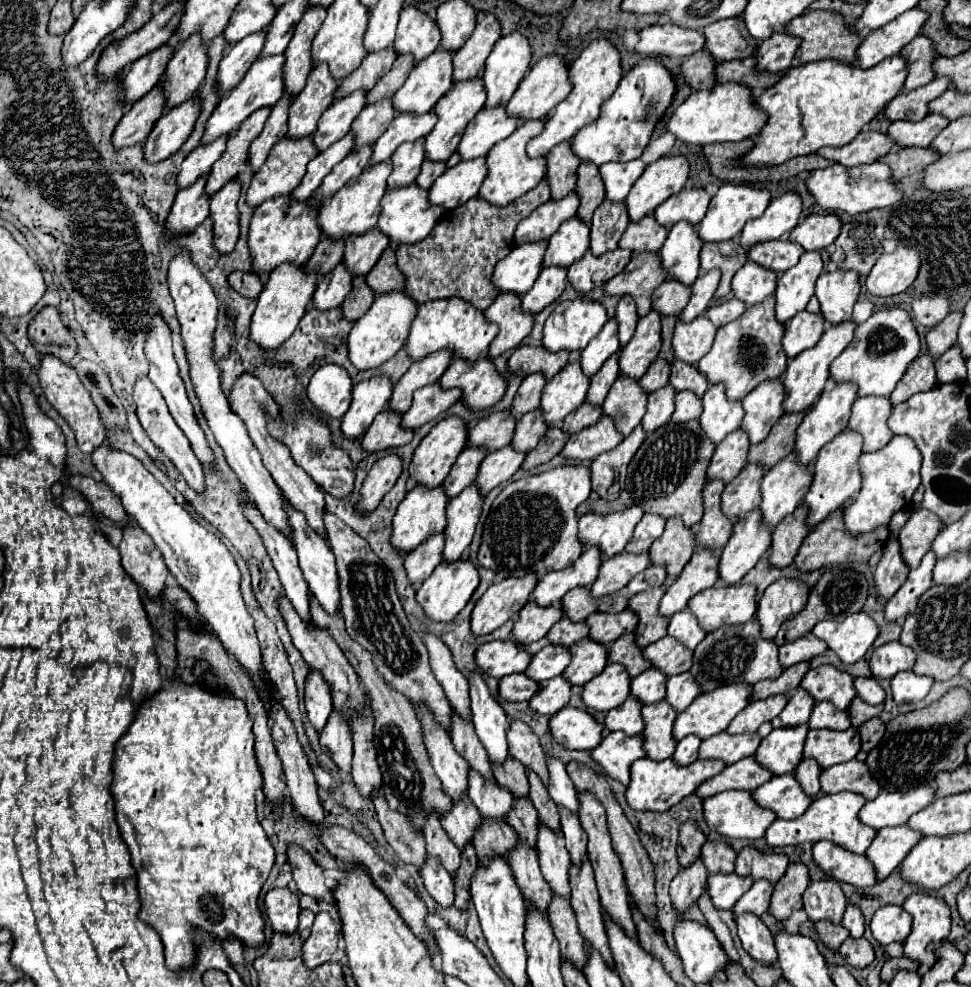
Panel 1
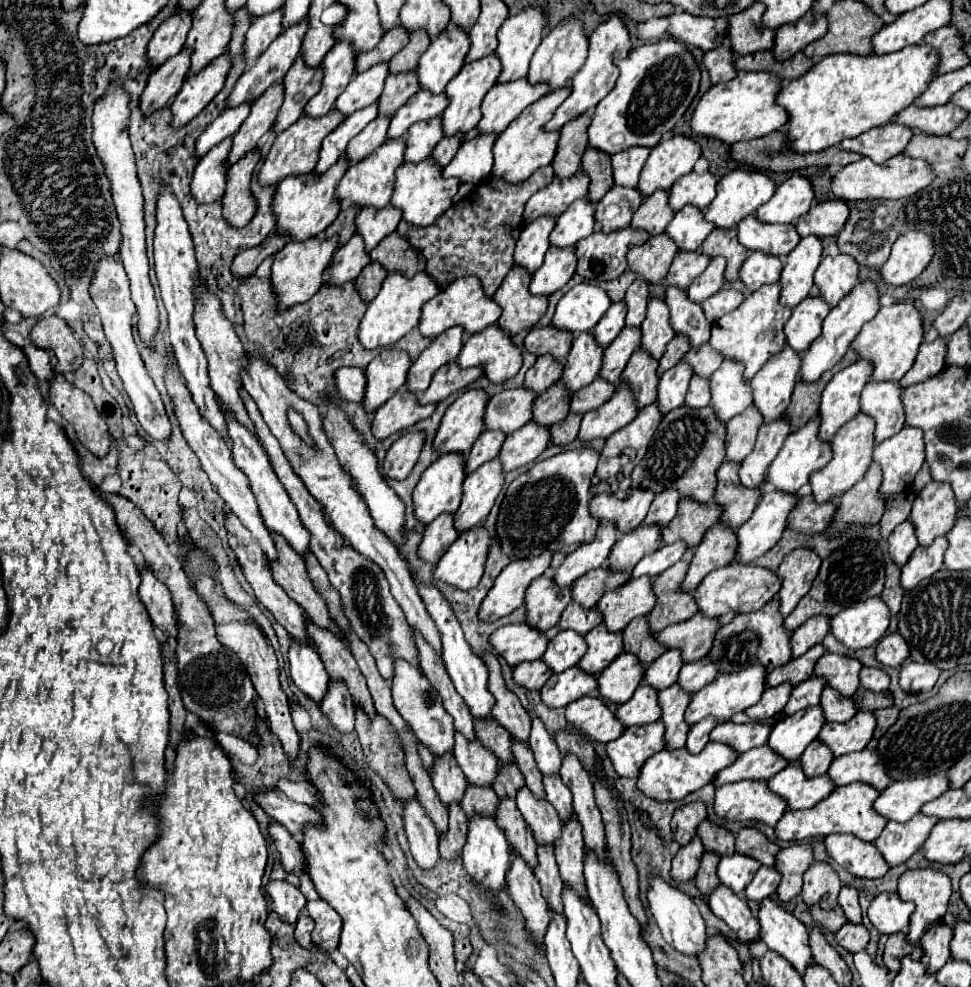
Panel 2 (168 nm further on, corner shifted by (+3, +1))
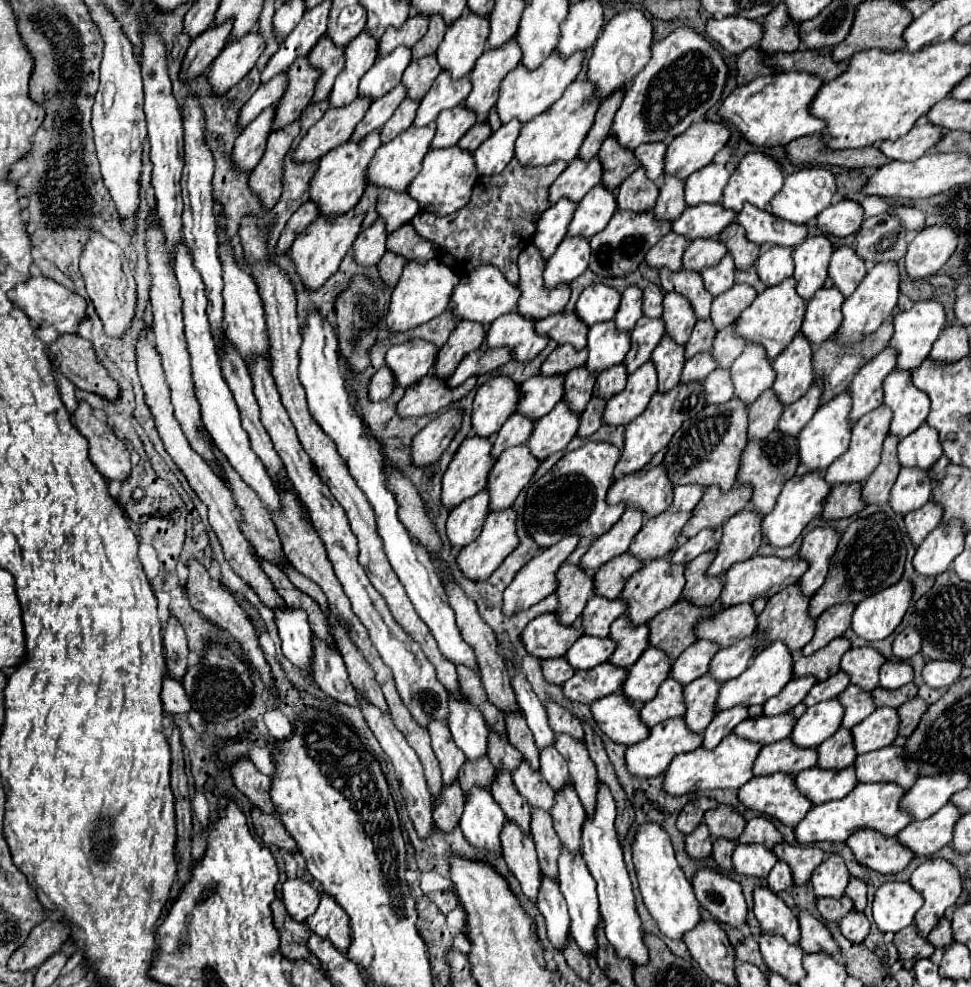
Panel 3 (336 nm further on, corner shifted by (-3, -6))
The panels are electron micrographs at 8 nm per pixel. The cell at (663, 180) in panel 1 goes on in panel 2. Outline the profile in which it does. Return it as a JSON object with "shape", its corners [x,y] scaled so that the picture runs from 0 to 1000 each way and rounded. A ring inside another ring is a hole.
{"shape":[[[697,136],[681,142],[675,150],[670,150],[670,156],[662,168],[656,188],[658,195],[662,199],[668,199],[679,190],[689,193],[699,178],[714,172],[720,158],[722,148],[708,138]]]}

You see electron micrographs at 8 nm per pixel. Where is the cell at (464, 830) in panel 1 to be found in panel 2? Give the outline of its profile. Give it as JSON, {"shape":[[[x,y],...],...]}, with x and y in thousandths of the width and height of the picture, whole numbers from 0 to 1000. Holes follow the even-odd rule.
{"shape":[[[448,766],[444,790],[456,815],[462,817],[464,813],[475,813],[481,798],[481,790],[467,766]]]}

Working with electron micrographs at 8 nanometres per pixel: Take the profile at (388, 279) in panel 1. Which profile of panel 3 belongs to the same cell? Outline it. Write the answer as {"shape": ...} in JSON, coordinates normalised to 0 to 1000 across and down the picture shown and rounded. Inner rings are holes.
{"shape":[[[419,226],[411,234],[405,234],[399,240],[399,254],[417,260],[419,264],[429,264],[429,266],[440,266],[450,258],[448,248],[440,246],[438,242],[432,242],[427,232]]]}

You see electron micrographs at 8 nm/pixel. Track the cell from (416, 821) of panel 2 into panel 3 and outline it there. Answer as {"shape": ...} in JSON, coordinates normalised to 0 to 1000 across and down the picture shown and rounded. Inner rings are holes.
{"shape":[[[368,704],[368,708],[370,708],[372,720],[376,724],[376,730],[378,730],[380,739],[384,741],[384,745],[392,753],[392,759],[396,761],[396,765],[403,769],[403,773],[407,777],[407,785],[409,785],[409,791],[411,791],[411,797],[413,797],[413,805],[415,805],[415,812],[419,816],[421,828],[427,836],[427,842],[429,842],[432,850],[442,850],[444,844],[446,844],[446,838],[448,838],[448,834],[446,834],[446,810],[444,810],[444,803],[440,799],[440,791],[438,791],[436,777],[432,773],[429,763],[419,755],[419,749],[415,749],[415,743],[405,735],[405,730],[401,726],[396,726],[388,716],[382,716],[374,706]]]}

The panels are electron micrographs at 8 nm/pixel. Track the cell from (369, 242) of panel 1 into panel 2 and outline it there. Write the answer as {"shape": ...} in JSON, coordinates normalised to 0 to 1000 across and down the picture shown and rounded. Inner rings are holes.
{"shape":[[[396,209],[392,215],[384,215],[384,211],[372,211],[368,217],[368,235],[374,239],[378,255],[382,255],[384,249],[390,247],[399,237],[407,235],[411,223],[413,215],[409,215],[405,209]]]}

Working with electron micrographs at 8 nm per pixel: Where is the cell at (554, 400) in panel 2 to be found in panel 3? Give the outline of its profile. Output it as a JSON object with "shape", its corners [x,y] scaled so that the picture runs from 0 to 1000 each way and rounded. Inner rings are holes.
{"shape":[[[602,372],[588,376],[588,380],[582,380],[582,400],[578,406],[584,406],[588,416],[600,418],[611,396],[613,380],[605,380]]]}

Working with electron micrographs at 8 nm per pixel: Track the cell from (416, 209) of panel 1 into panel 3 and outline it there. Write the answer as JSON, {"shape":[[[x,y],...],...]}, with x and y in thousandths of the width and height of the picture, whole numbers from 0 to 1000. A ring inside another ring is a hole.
{"shape":[[[473,149],[444,151],[438,157],[434,173],[423,183],[419,196],[432,206],[434,214],[446,216],[448,220],[460,220],[460,218],[469,216],[471,212],[479,210],[483,206],[489,183],[491,183],[491,173],[489,173],[489,165],[487,165],[485,155],[481,155]]]}

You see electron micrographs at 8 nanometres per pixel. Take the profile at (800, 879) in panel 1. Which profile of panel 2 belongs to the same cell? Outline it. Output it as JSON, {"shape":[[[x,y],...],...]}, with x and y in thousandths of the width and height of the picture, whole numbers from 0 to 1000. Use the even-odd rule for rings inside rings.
{"shape":[[[817,855],[804,859],[798,867],[798,879],[804,883],[804,896],[800,900],[800,910],[804,914],[817,912],[827,898],[827,886],[837,873],[835,855]]]}

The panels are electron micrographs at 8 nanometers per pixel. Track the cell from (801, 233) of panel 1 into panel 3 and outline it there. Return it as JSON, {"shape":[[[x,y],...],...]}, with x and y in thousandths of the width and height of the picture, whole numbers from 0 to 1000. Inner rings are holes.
{"shape":[[[864,204],[841,220],[841,230],[850,238],[862,238],[872,240],[876,236],[883,236],[889,226],[889,210],[881,204]]]}

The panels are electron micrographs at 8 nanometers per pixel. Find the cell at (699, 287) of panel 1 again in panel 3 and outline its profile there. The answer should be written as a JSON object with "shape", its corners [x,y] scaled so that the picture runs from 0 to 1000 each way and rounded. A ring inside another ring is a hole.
{"shape":[[[751,256],[740,264],[738,271],[728,273],[728,275],[722,275],[724,289],[726,289],[726,293],[728,293],[734,301],[738,301],[738,299],[743,299],[745,295],[753,293],[753,291],[757,289],[755,281],[757,281],[757,268],[755,268],[755,262],[753,262]]]}

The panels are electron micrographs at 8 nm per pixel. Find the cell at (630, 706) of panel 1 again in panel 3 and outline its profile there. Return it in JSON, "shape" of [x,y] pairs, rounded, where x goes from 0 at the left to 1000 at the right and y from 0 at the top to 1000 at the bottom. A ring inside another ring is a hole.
{"shape":[[[687,686],[677,704],[666,710],[666,714],[660,716],[658,724],[660,724],[660,730],[673,739],[675,735],[691,728],[691,726],[699,726],[703,724],[703,706],[701,706],[701,700],[703,696],[699,696],[699,692],[695,692],[695,688]]]}

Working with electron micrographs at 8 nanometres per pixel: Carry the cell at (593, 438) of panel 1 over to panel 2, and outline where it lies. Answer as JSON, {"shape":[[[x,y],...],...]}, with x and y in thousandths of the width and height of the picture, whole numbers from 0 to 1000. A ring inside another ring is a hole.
{"shape":[[[648,389],[635,391],[633,399],[615,415],[605,417],[598,428],[596,446],[611,446],[611,444],[627,444],[631,438],[648,430],[656,421],[654,401]]]}

